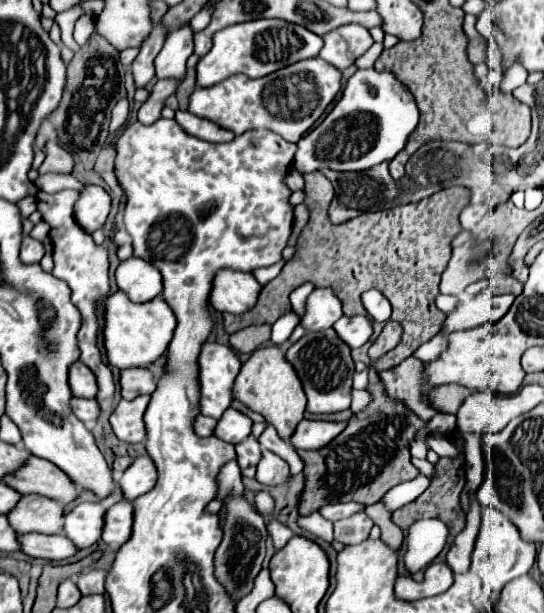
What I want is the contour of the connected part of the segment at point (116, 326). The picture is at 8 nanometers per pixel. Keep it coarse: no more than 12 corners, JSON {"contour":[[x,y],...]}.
{"contour":[[162,298],[104,300],[104,348],[116,368],[150,366],[176,316]]}

